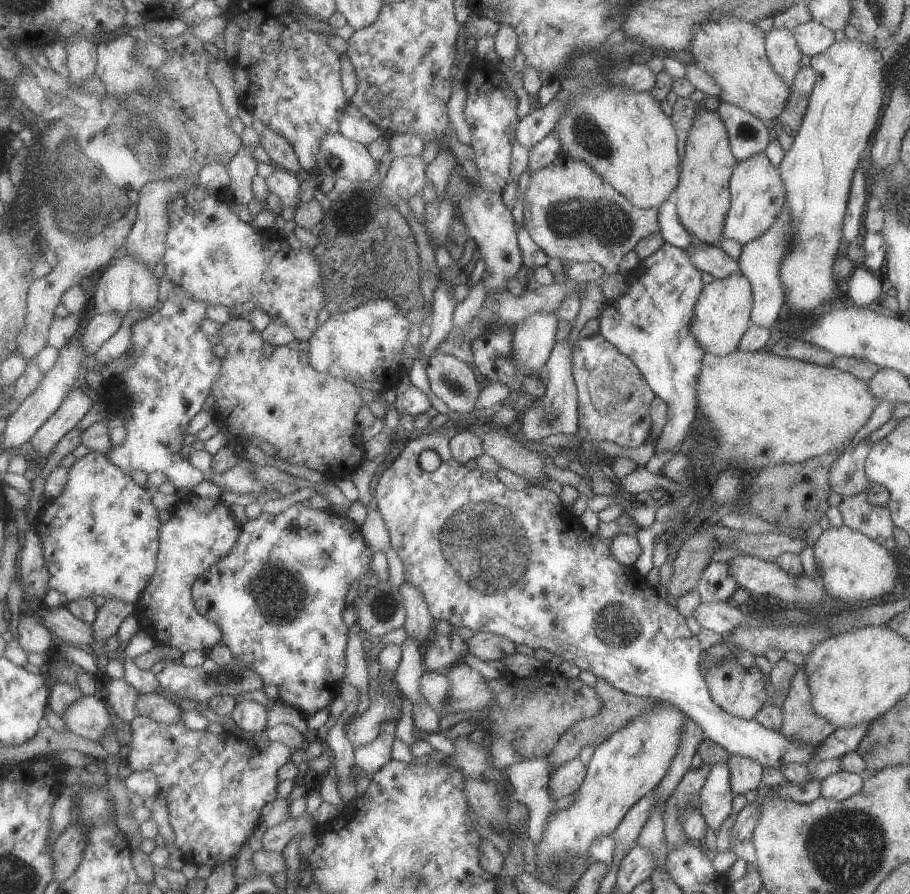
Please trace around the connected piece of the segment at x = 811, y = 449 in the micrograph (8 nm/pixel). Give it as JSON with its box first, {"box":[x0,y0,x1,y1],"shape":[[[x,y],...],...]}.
{"box":[696,349,880,479],"shape":[[[760,349],[756,352],[734,350],[726,356],[714,356],[714,354],[706,353],[702,358],[702,370],[698,374],[698,382],[696,382],[696,400],[698,400],[698,410],[704,418],[708,418],[708,424],[712,428],[712,432],[716,434],[718,442],[720,442],[720,458],[722,462],[726,462],[726,468],[736,468],[736,470],[744,470],[744,476],[751,479],[764,467],[772,467],[784,463],[802,463],[810,458],[819,457],[827,452],[840,452],[850,449],[848,446],[861,428],[866,425],[870,419],[872,412],[876,406],[880,404],[876,400],[876,396],[870,392],[870,384],[868,381],[860,380],[848,372],[844,372],[836,366],[817,365],[816,363],[807,363],[790,357],[781,357]]]}

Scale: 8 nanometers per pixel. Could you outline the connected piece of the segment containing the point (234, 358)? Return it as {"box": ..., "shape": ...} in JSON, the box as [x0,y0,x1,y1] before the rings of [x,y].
{"box":[213,317,370,480],"shape":[[[242,317],[237,319],[232,319],[226,326],[223,326],[222,330],[220,330],[221,343],[228,350],[226,355],[222,358],[224,360],[224,370],[222,370],[222,376],[217,379],[217,384],[214,384],[214,392],[213,396],[216,397],[215,406],[213,408],[215,413],[215,419],[220,420],[220,425],[222,427],[228,428],[228,426],[232,426],[232,418],[240,418],[240,426],[242,428],[246,428],[246,442],[256,441],[250,440],[248,436],[253,438],[260,438],[261,440],[265,440],[269,442],[274,448],[276,448],[276,454],[274,456],[278,458],[278,460],[283,460],[284,462],[289,462],[290,469],[296,467],[297,465],[306,465],[310,468],[314,468],[316,470],[320,470],[320,472],[324,472],[328,474],[328,477],[331,480],[337,479],[349,479],[362,464],[364,464],[364,460],[366,460],[366,451],[367,451],[367,441],[370,432],[362,427],[362,424],[358,422],[358,414],[362,410],[362,406],[366,404],[366,400],[362,398],[361,388],[358,385],[355,385],[353,382],[349,380],[344,380],[338,378],[336,376],[332,376],[331,374],[324,374],[320,372],[317,368],[314,368],[312,362],[310,362],[310,354],[309,345],[305,344],[303,341],[294,340],[290,342],[290,344],[286,344],[284,346],[277,347],[277,350],[271,357],[264,353],[264,336],[262,336],[262,332],[252,324],[249,320],[244,320]]]}

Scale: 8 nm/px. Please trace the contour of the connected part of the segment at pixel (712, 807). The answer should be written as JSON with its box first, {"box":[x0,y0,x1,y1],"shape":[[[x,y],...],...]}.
{"box":[700,762,734,833],"shape":[[[727,762],[711,765],[710,774],[700,793],[701,808],[707,826],[718,833],[732,812],[734,797]]]}

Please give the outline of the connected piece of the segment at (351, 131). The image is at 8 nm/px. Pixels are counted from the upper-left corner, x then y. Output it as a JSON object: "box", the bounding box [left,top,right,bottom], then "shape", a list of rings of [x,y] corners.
{"box":[342,103,384,146],"shape":[[[350,103],[346,108],[346,114],[342,117],[342,133],[346,138],[366,146],[384,136],[384,130],[376,126],[354,103]]]}

